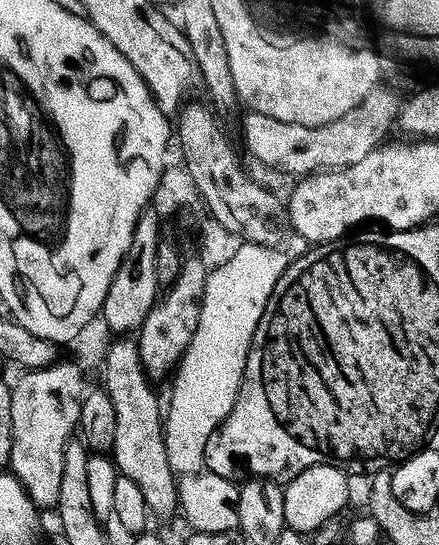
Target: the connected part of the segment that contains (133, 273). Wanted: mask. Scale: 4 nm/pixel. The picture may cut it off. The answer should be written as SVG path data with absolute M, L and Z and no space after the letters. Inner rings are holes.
M153 214L146 215L137 223L137 229L131 242L131 250L125 255L125 261L117 271L115 282L105 299L103 320L109 323L109 328L117 334L136 333L147 322L151 310L159 299L157 283L157 251L163 234L159 220Z

